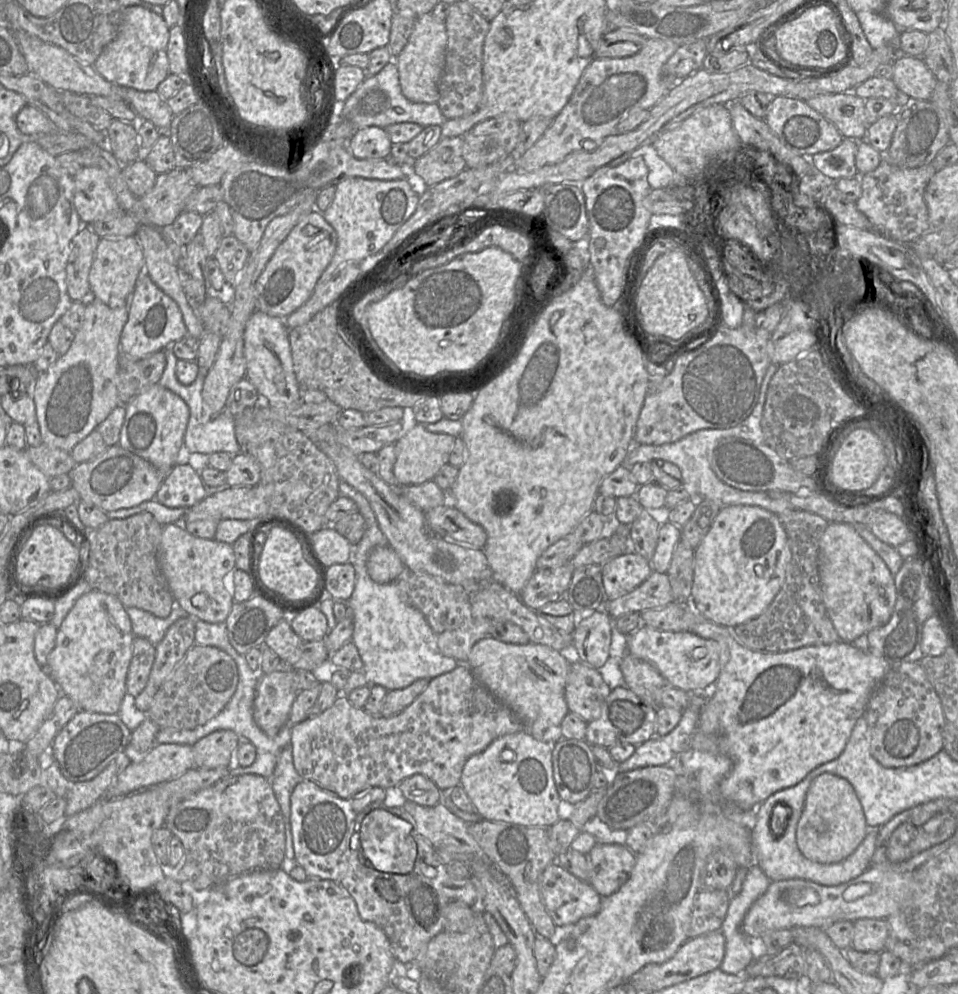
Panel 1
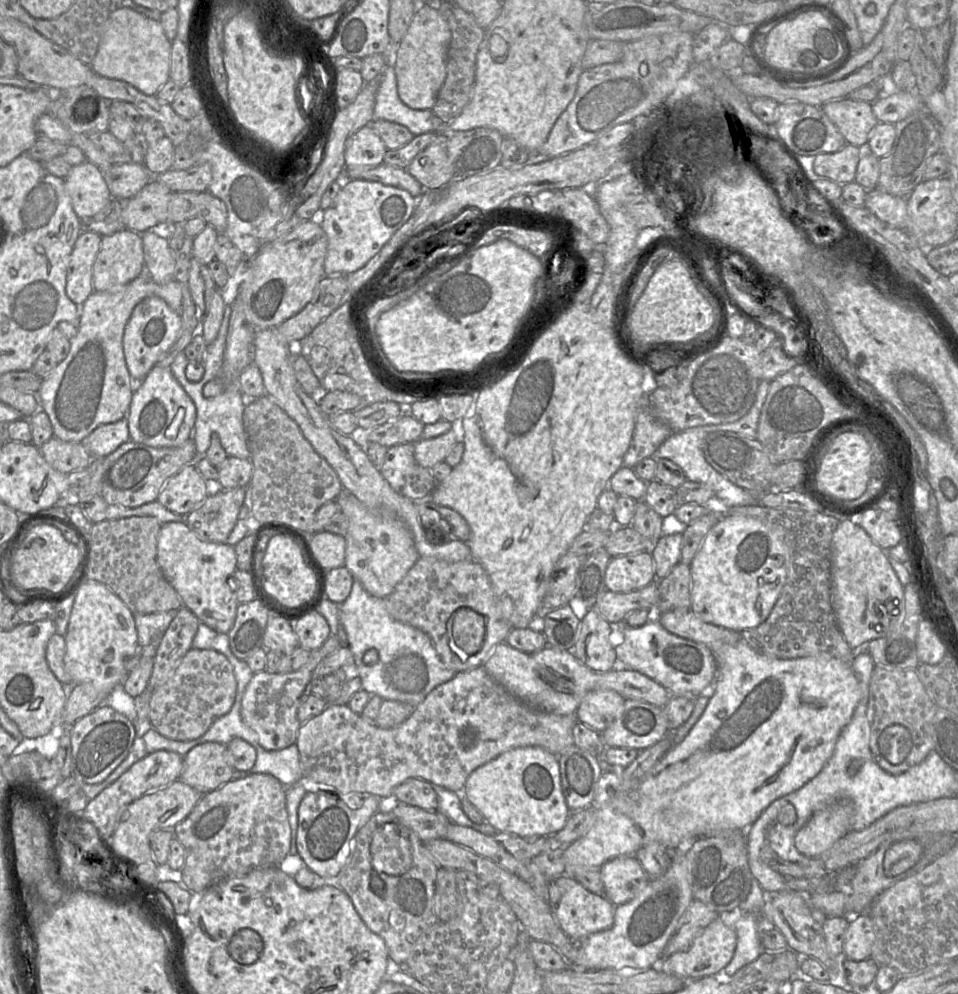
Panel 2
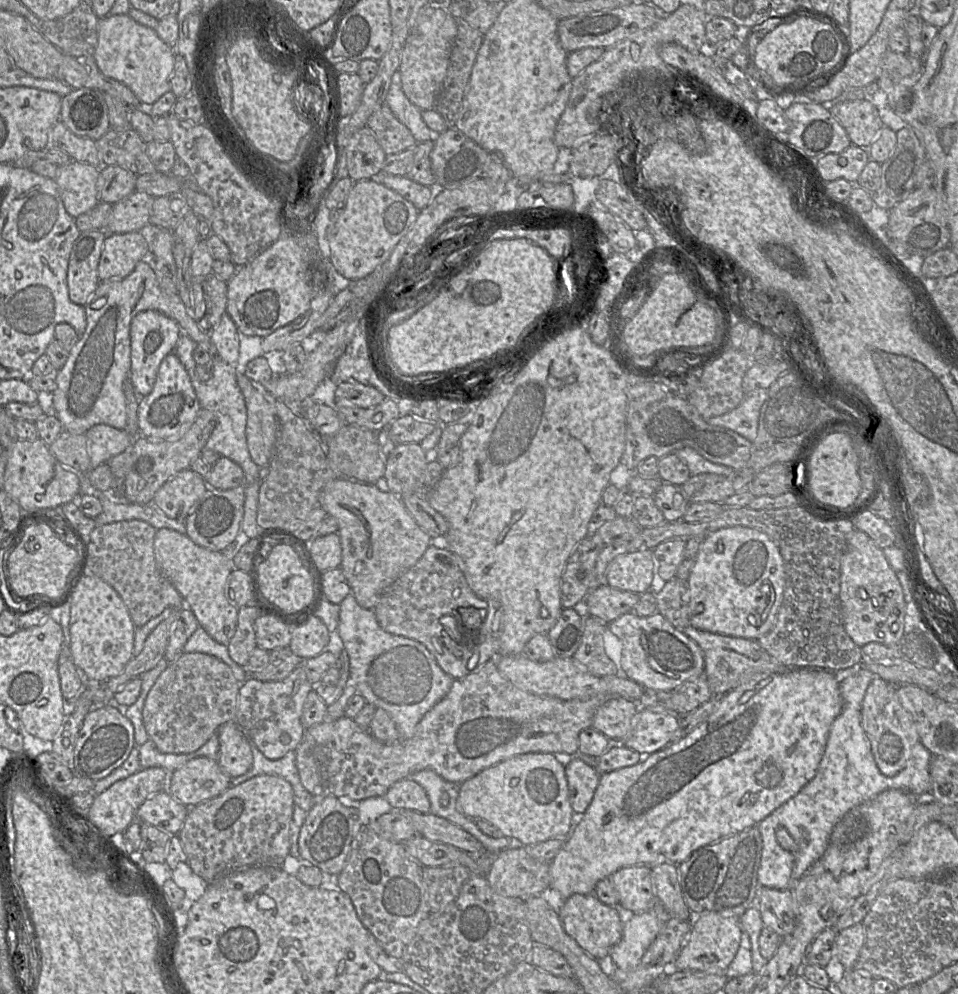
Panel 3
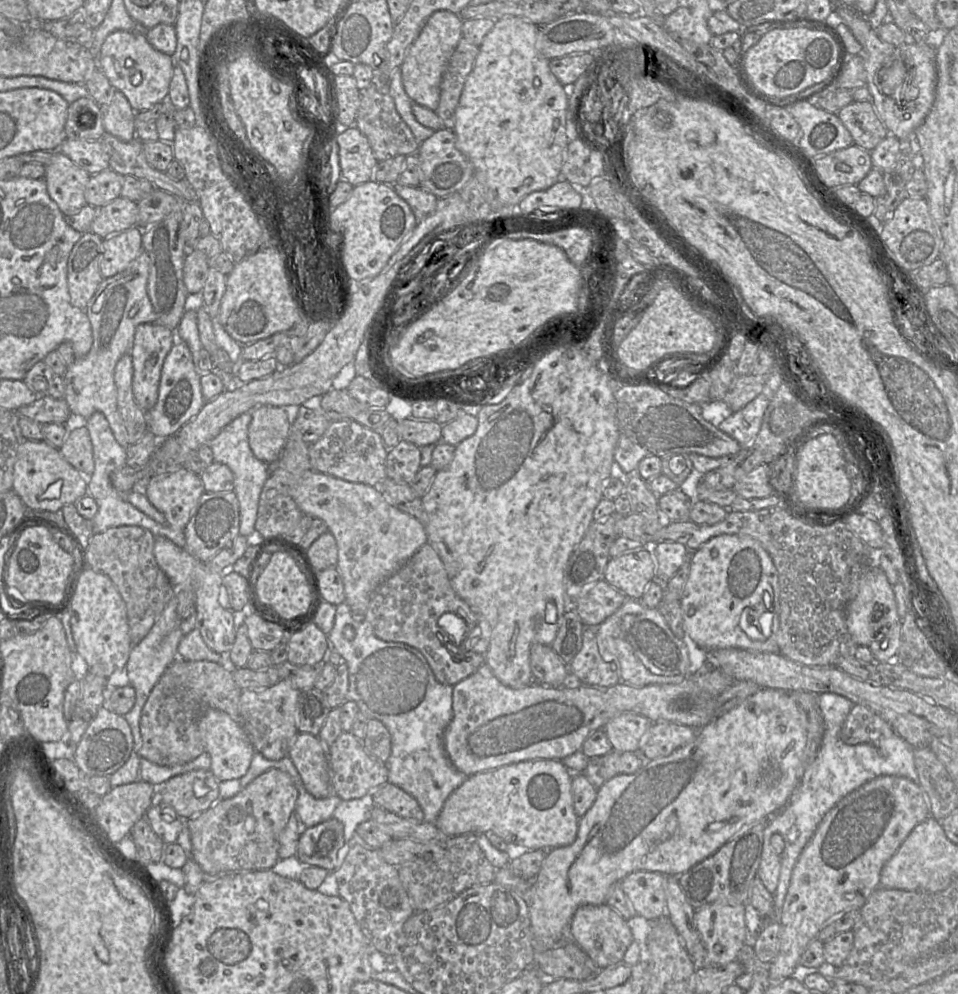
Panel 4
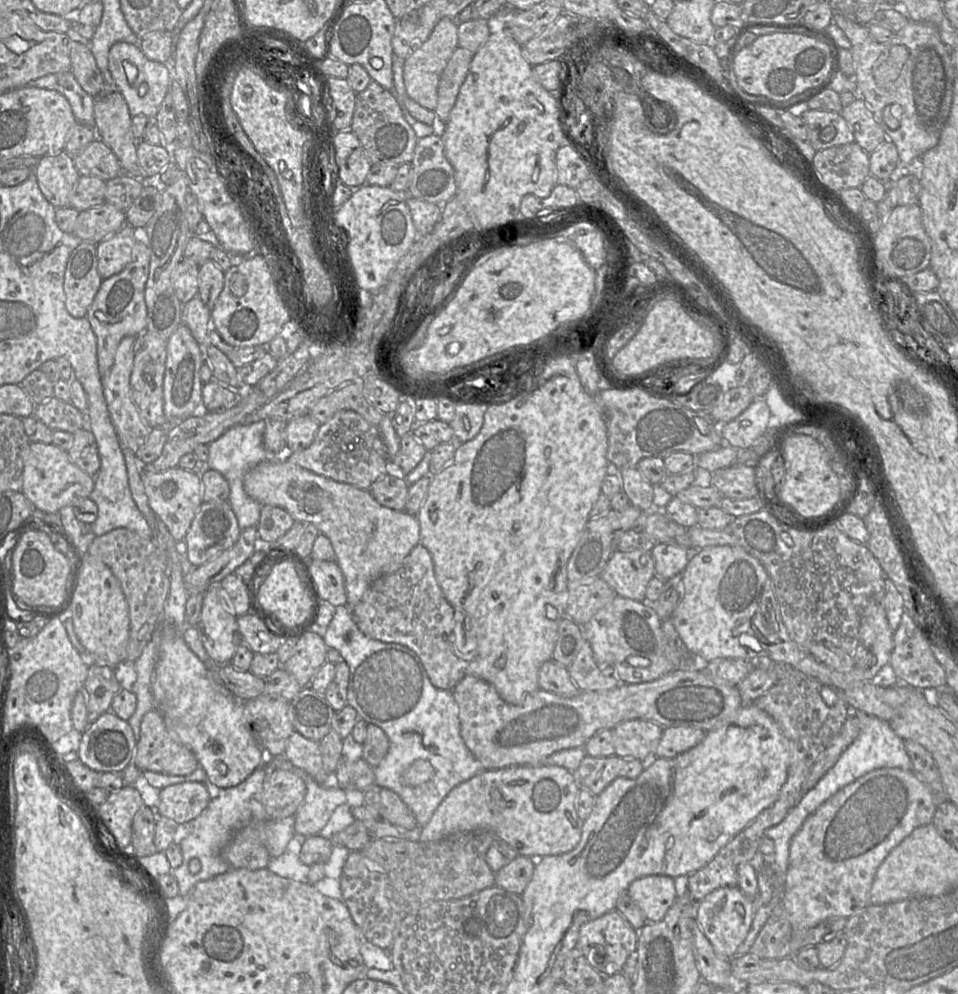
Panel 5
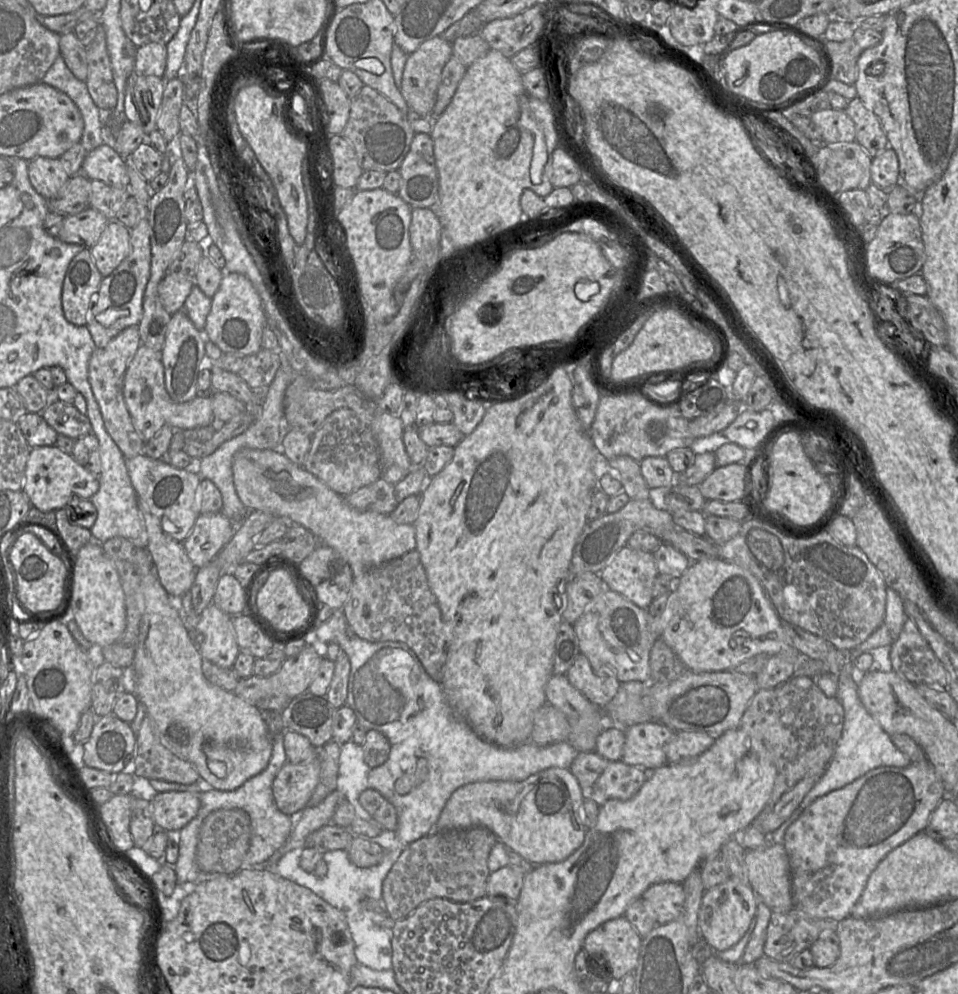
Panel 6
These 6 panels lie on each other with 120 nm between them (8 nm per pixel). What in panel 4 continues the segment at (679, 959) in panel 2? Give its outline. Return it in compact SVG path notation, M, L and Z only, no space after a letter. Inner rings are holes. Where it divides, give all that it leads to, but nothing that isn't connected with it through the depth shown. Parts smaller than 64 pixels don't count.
M712 903L702 906L695 912L696 927L706 950L708 965L727 964L739 958L740 950L747 942L745 905Z

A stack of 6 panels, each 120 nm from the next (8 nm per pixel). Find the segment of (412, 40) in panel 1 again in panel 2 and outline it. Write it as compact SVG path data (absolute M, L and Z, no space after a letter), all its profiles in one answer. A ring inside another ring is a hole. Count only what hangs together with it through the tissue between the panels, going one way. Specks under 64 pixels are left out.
M436 3L420 4L404 38L399 44L393 46L392 52L389 53L388 65L393 65L395 69L398 95L405 105L417 110L431 110L433 108L447 75L447 52L450 41L450 26L447 19L443 18L437 10Z

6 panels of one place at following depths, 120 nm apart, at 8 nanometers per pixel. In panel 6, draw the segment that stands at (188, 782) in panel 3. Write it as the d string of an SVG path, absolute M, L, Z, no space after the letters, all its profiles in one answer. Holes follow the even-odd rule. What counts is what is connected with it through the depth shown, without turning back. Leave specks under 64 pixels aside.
M188 791L158 792L150 803L154 822L164 831L180 831L200 808L199 793Z

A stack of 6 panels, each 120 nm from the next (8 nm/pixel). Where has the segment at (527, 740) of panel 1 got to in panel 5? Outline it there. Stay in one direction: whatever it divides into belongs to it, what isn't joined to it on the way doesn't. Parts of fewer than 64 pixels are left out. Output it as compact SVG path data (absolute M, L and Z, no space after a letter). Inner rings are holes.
M517 765L485 769L454 787L429 822L419 828L420 842L438 841L455 833L490 831L518 855L537 859L572 851L579 843L583 822L576 812L580 786L574 773L556 765Z

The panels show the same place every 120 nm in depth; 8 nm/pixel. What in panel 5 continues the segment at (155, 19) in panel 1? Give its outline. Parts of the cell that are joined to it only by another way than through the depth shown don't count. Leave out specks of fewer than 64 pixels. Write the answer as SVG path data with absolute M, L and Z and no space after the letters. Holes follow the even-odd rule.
M116 42L108 53L108 67L113 79L113 87L126 100L131 116L145 115L154 118L170 89L172 68L169 63L149 60L138 44Z

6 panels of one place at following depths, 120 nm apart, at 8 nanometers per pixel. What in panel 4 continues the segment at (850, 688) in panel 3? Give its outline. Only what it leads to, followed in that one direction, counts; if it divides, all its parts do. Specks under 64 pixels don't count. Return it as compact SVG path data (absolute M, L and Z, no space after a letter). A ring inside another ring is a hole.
M836 693L819 694L819 707L824 719L824 734L817 756L806 767L799 785L786 805L771 816L766 823L764 831L769 830L771 836L775 833L780 834L785 842L784 851L780 855L781 869L778 886L774 893L774 919L779 923L793 868L826 813L847 794L881 775L901 776L918 783L918 774L914 764L915 747L898 734L881 741L882 754L871 744L849 745L840 739L842 725L853 705L849 699Z

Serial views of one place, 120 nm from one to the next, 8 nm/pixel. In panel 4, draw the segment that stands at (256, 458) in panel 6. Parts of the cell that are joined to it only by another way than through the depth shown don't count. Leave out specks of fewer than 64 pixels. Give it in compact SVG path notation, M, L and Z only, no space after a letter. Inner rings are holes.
M307 471L292 488L292 497L303 515L322 519L335 537L345 602L358 620L364 620L376 588L428 543L424 524L392 506L379 487Z

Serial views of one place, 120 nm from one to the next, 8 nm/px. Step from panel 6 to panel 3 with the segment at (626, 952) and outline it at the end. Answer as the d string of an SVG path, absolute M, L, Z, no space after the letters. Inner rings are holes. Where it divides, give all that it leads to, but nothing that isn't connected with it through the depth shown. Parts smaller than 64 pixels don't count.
M574 894L563 901L558 915L566 933L571 936L590 956L603 960L611 949L620 942L623 926L618 906L603 904L594 894Z

